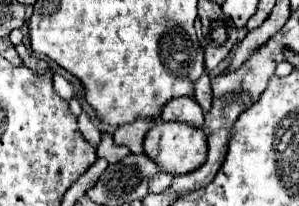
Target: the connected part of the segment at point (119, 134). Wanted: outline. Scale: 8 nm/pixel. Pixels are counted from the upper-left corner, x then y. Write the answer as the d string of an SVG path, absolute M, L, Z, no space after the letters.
M138 117L132 123L120 125L114 131L114 145L124 145L132 153L142 153L144 151L144 137L158 121L160 121L158 117Z

